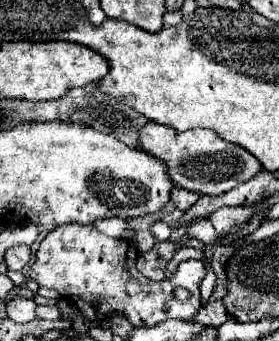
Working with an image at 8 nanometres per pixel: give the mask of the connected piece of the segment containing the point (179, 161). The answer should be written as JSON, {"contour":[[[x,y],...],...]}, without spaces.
{"contour":[[[148,122],[140,130],[138,148],[152,154],[158,160],[162,160],[168,166],[168,176],[176,186],[182,186],[182,188],[198,192],[198,194],[220,196],[220,194],[232,190],[236,184],[248,182],[262,170],[262,164],[250,152],[246,152],[242,146],[222,140],[212,130],[196,128],[196,130],[188,130],[188,132],[178,132],[170,126]]]}

